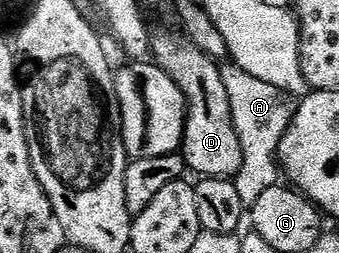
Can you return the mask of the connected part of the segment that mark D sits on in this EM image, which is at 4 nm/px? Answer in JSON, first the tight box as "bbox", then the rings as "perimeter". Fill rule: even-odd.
{"bbox":[152,36,244,179],"perimeter":[[[155,36],[152,41],[152,57],[156,64],[173,79],[176,87],[180,87],[186,100],[186,134],[180,150],[186,161],[186,168],[191,174],[198,173],[199,178],[229,177],[233,179],[241,171],[244,156],[236,127],[233,126],[232,109],[229,107],[228,92],[225,91],[224,80],[221,79],[219,62],[204,55],[204,51],[187,43],[181,36],[178,37]]]}

